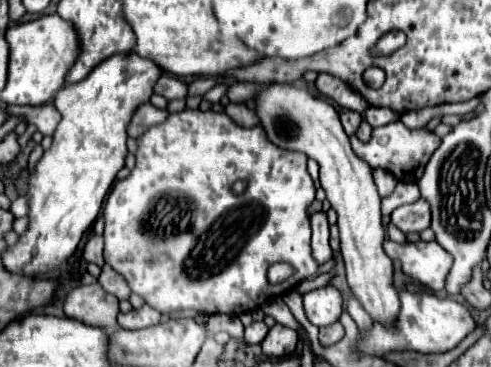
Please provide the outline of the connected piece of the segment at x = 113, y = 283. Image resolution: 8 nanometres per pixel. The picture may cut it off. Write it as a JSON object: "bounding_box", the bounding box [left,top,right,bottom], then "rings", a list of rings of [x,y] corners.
{"bounding_box":[98,265,130,299],"rings":[[[108,265],[102,267],[102,273],[100,273],[100,277],[98,277],[98,283],[102,285],[102,289],[104,289],[106,293],[110,293],[110,295],[114,295],[114,297],[118,297],[118,299],[128,299],[128,295],[130,295],[130,289],[128,289],[126,281],[122,279],[122,275],[118,275],[118,273],[116,273],[112,267],[108,267]]]}

